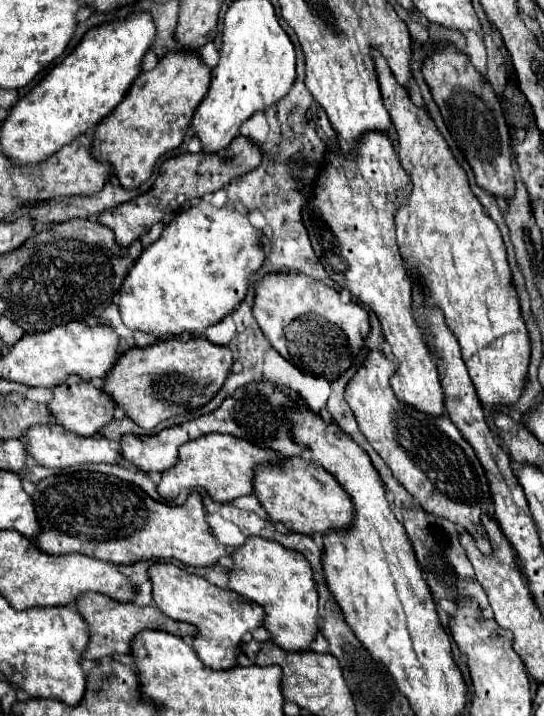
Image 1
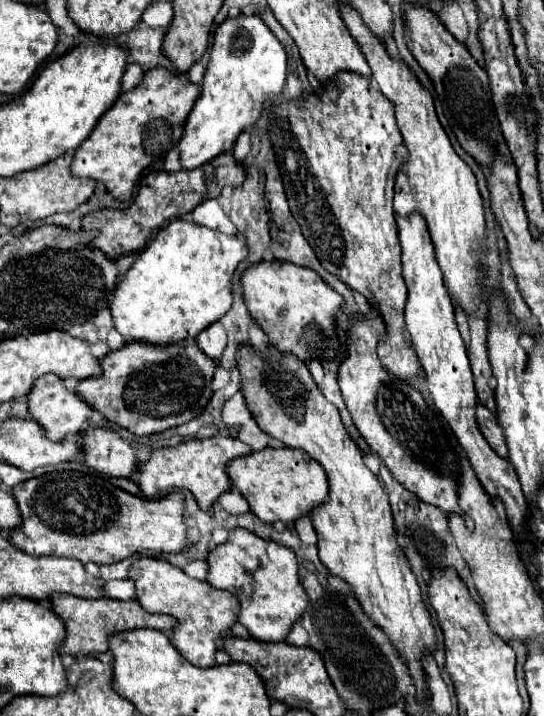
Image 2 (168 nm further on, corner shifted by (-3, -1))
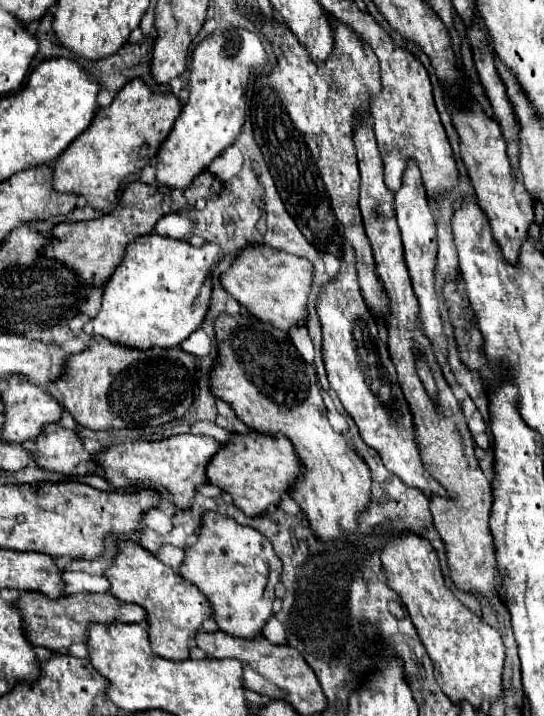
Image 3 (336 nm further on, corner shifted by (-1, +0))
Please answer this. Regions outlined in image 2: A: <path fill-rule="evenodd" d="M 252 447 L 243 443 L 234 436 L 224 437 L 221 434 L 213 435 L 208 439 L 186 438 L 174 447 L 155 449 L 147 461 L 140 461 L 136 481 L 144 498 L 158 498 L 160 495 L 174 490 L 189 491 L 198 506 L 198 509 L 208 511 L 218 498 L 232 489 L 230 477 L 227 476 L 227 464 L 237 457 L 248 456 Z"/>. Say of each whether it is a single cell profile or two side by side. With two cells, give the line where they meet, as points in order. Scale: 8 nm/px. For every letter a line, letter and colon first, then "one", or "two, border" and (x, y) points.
A: one

